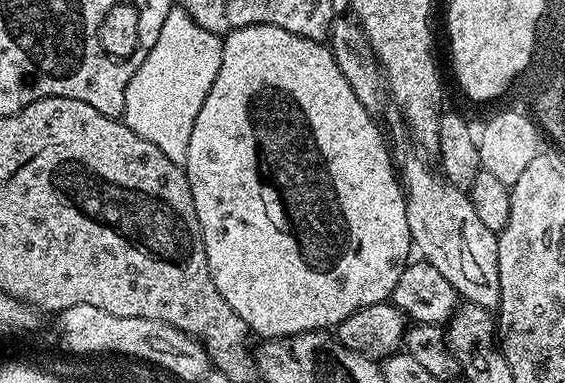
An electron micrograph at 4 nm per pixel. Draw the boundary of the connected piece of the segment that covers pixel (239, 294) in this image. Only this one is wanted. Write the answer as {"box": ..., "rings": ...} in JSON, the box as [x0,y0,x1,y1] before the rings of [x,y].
{"box":[185,25,413,339],"rings":[[[272,25],[232,29],[222,38],[222,42],[221,71],[201,111],[197,111],[185,162],[193,203],[197,207],[197,219],[203,232],[209,271],[221,299],[233,307],[236,315],[247,324],[248,330],[254,336],[256,333],[259,339],[327,331],[338,327],[359,309],[384,304],[390,298],[393,287],[397,287],[397,279],[401,279],[407,269],[413,246],[407,218],[407,198],[403,196],[396,166],[395,169],[391,166],[391,153],[387,150],[387,141],[375,122],[376,118],[361,103],[361,99],[357,99],[353,87],[349,87],[349,79],[341,75],[341,67],[337,67],[337,59],[326,44],[310,41],[301,35],[293,35],[293,31]]]}

